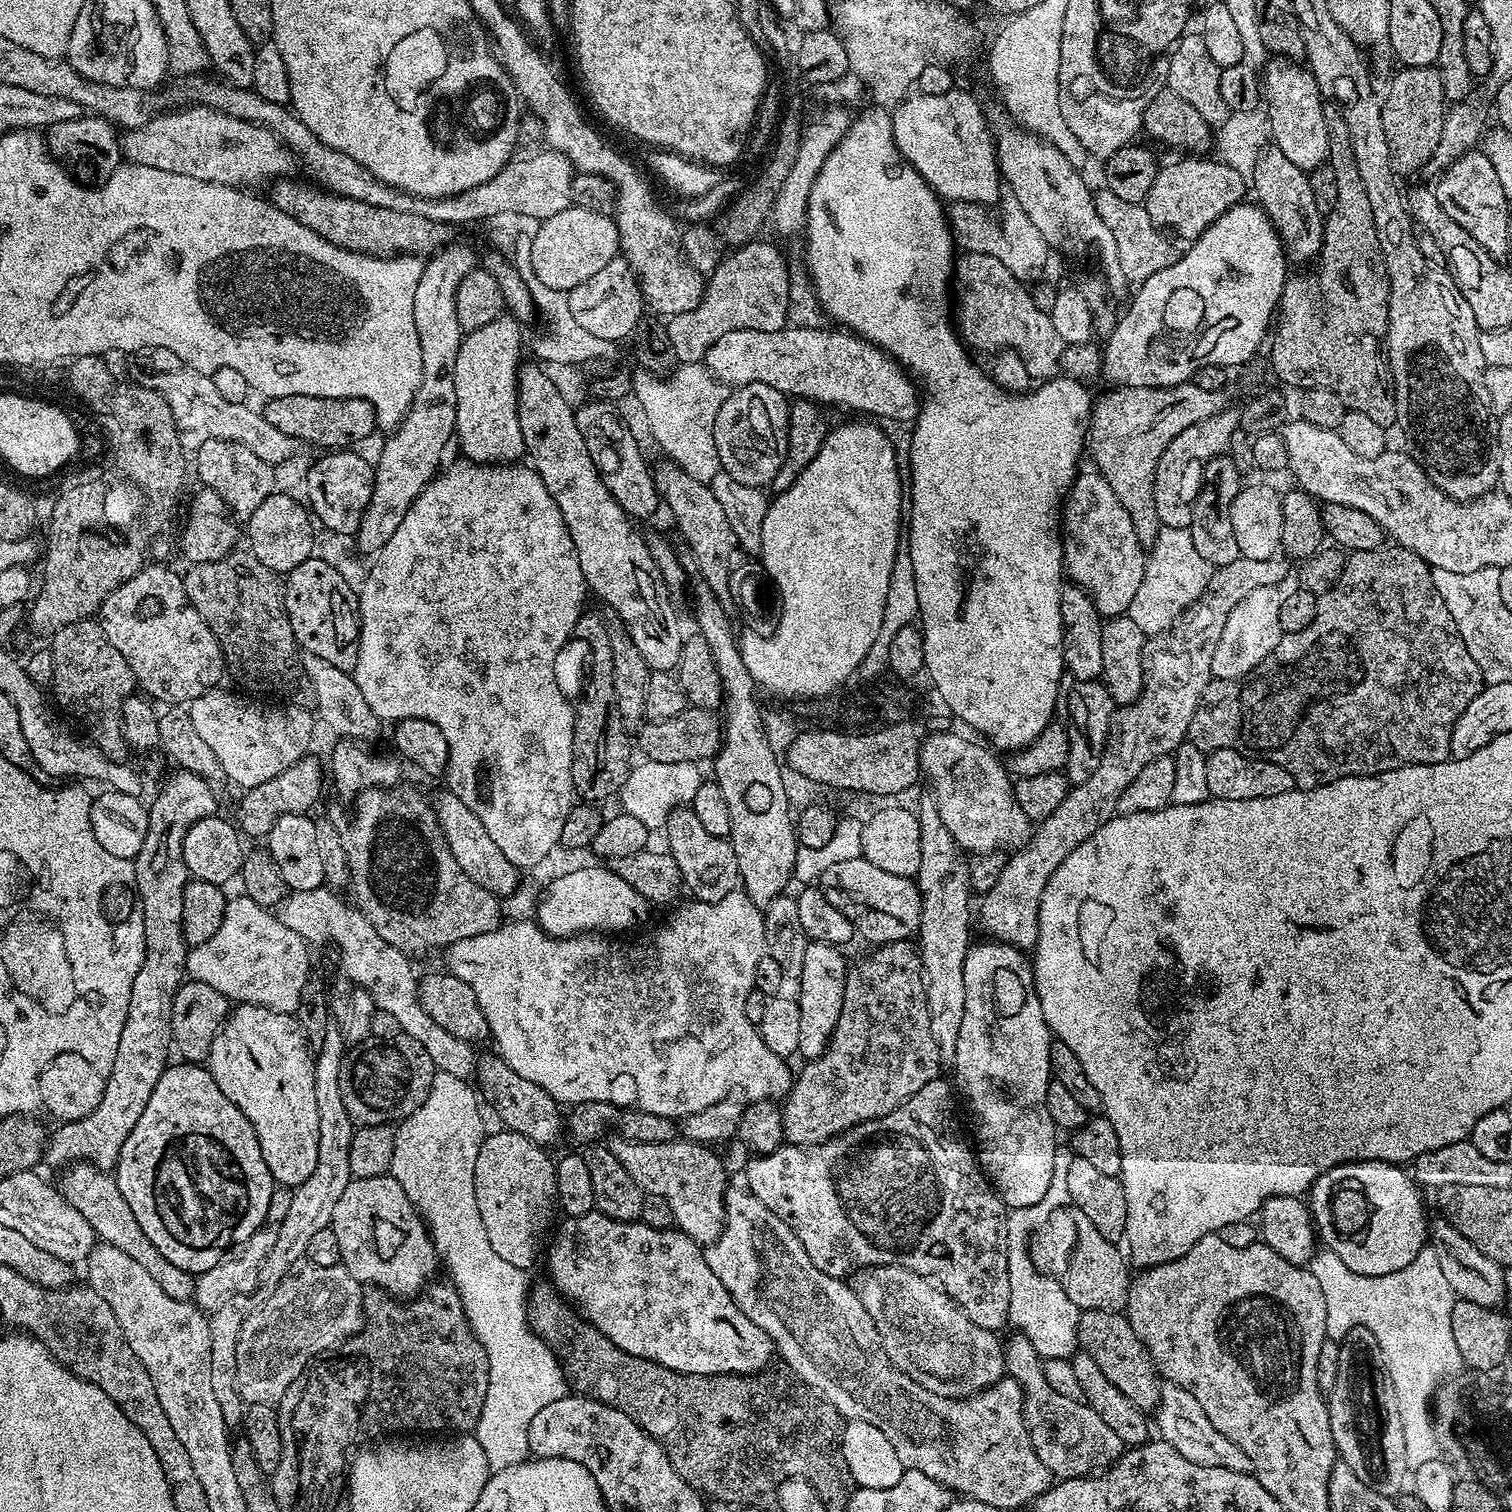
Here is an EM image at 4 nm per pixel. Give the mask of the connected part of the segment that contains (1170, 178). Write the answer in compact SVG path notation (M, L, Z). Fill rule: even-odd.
M1219 158L1213 160L1176 160L1157 171L1154 178L1154 186L1150 186L1150 194L1144 200L1144 209L1150 214L1150 218L1156 223L1157 228L1177 232L1184 242L1197 240L1226 210L1230 210L1236 204L1241 203L1246 196L1246 179L1223 163Z

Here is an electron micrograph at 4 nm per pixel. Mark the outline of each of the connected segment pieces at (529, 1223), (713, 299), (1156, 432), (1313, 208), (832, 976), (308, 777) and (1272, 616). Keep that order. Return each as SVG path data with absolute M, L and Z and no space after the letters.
M499 1131L493 1136L492 1133L485 1135L474 1162L474 1194L478 1198L478 1214L482 1214L482 1226L486 1226L486 1234L494 1251L501 1258L506 1258L506 1262L528 1270L536 1255L539 1252L541 1255L542 1245L553 1227L552 1215L558 1212L556 1165L553 1157L548 1157L544 1153L547 1151L541 1145L530 1142L530 1138L517 1132Z
M757 238L737 247L730 256L725 255L712 276L707 277L704 286L704 297L694 306L694 310L686 310L682 314L671 317L667 321L668 337L672 347L672 355L680 364L698 364L722 334L730 334L730 330L762 330L778 332L788 324L788 273L789 264L784 262L779 250L767 244L764 238Z
M1179 384L1169 388L1125 388L1112 386L1104 397L1097 399L1092 405L1092 419L1088 422L1088 434L1086 448L1092 452L1092 460L1095 471L1100 473L1106 482L1118 494L1118 502L1126 506L1130 518L1134 522L1134 534L1138 534L1138 542L1150 546L1158 538L1161 530L1161 522L1158 518L1158 510L1154 510L1154 474L1158 470L1158 458L1162 458L1162 450L1186 430L1186 426L1194 426L1214 414L1223 412L1226 407L1223 391L1211 392L1202 390L1201 387L1192 384Z
M1267 146L1258 154L1257 161L1254 165L1253 176L1250 179L1250 192L1254 197L1255 203L1268 216L1269 222L1274 226L1274 230L1280 236L1280 242L1284 245L1285 257L1293 265L1304 264L1315 261L1320 254L1322 238L1324 237L1324 218L1325 213L1318 210L1317 204L1314 203L1314 193L1310 191L1310 182L1308 173L1302 171L1294 162L1289 162L1286 154L1274 146Z
M809 942L802 974L798 979L800 996L795 997L800 1016L798 1053L805 1061L817 1060L832 1041L834 1026L838 1026L838 1014L842 1014L842 994L846 986L846 964L844 956L835 944Z
M305 754L301 760L294 762L294 766L290 766L282 774L274 774L270 782L262 782L243 793L244 797L236 808L234 820L245 837L247 835L267 837L274 822L278 822L278 818L286 814L308 814L313 811L311 808L319 802L320 795L324 792L326 768L325 765L324 768L320 765L318 757L312 755Z
M1262 586L1262 590L1254 590L1252 593L1246 594L1246 598L1242 598L1242 602L1238 602L1238 606L1234 606L1234 610L1230 610L1230 618L1226 618L1226 626L1222 626L1222 638L1218 638L1218 647L1214 650L1214 662L1210 662L1210 670L1215 679L1240 681L1243 676L1248 676L1254 671L1258 662L1262 662L1262 658L1266 658L1266 654L1270 654L1270 650L1274 650L1274 646L1278 646L1282 635L1278 626L1280 611L1282 611L1281 589L1270 586Z

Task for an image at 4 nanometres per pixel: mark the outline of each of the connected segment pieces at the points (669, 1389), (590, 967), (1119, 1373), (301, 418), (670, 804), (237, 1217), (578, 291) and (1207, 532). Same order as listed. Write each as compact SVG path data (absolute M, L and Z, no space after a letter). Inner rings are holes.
M543 1282L531 1289L528 1293L528 1318L532 1325L532 1331L537 1333L552 1348L552 1353L560 1360L560 1368L564 1372L564 1378L568 1382L568 1387L573 1393L589 1396L591 1400L597 1400L603 1404L609 1404L612 1408L622 1410L622 1414L626 1414L633 1420L638 1427L649 1432L652 1437L664 1448L664 1453L670 1458L670 1462L674 1466L674 1470L678 1470L678 1474L697 1492L705 1494L713 1501L731 1504L733 1506L747 1506L750 1503L750 1458L769 1458L772 1456L772 1446L838 1446L838 1450L842 1450L840 1445L840 1437L842 1435L842 1417L840 1411L830 1403L830 1401L821 1398L813 1389L809 1388L799 1376L784 1372L772 1372L773 1370L765 1370L757 1372L751 1376L703 1376L702 1374L682 1374L670 1370L666 1366L656 1364L652 1360L646 1358L638 1358L626 1354L626 1350L622 1350L618 1346L614 1346L614 1342L610 1342L610 1338L606 1338L606 1334L599 1332L591 1322L584 1319L555 1288L551 1283Z
M742 890L731 892L728 899L720 904L707 904L695 898L689 901L689 904L684 904L681 908L671 909L673 912L669 914L665 928L656 928L649 936L638 937L636 944L632 940L616 940L620 938L599 932L582 932L578 936L557 938L548 935L532 918L516 920L513 924L504 922L493 932L454 942L446 950L446 968L452 975L462 978L462 982L466 982L470 990L474 990L474 998L478 998L478 1006L482 1006L482 1014L486 1014L491 1039L496 1039L495 1051L508 1063L510 1070L514 1070L514 1074L522 1074L526 1082L542 1086L542 1090L546 1090L546 1094L553 1096L561 1106L606 1102L615 1109L637 1108L639 1112L658 1114L679 1121L690 1114L706 1110L706 1106L714 1106L714 1102L739 1093L739 1088L744 1088L743 1095L749 1101L779 1101L791 1092L794 1072L788 1069L789 1061L785 1057L768 1049L766 1042L762 1042L759 1027L752 1024L750 1018L746 1018L746 998L756 987L754 970L758 970L758 962L766 954L764 912L761 905L754 903Z
M1093 1308L1081 1311L1076 1343L1079 1351L1090 1354L1090 1358L1098 1362L1102 1374L1106 1374L1106 1378L1110 1378L1110 1382L1114 1382L1114 1386L1118 1386L1118 1390L1122 1390L1122 1394L1126 1394L1126 1398L1134 1402L1134 1406L1148 1414L1159 1404L1162 1377L1146 1346L1142 1346L1138 1334L1134 1334L1123 1311L1107 1312Z
M286 394L263 401L262 411L266 422L282 434L290 434L298 442L304 440L316 450L348 450L359 440L364 440L372 431L377 431L376 412L370 402L358 398L335 400L334 398L314 398L306 394Z
M639 761L629 769L626 782L618 793L618 800L622 802L621 809L638 818L650 830L665 827L673 809L689 805L704 782L703 771L699 768L697 763L690 762ZM684 780L688 780L688 784L684 784ZM692 780L696 780L696 784L692 784Z
M187 1062L173 1063L158 1078L138 1126L130 1130L130 1138L122 1146L114 1175L122 1198L126 1198L138 1226L142 1226L142 1234L174 1266L193 1274L219 1269L231 1248L239 1249L265 1227L274 1187L270 1166L262 1158L262 1146L258 1146L258 1134L254 1134L250 1118L218 1090L218 1082L214 1082L207 1067Z
M623 258L607 263L598 274L574 286L567 293L568 306L574 322L587 333L594 334L602 342L624 340L635 333L641 316L645 315L644 295L640 293L640 282L632 273L632 267Z
M1227 454L1215 456L1206 466L1200 493L1194 502L1194 518L1190 529L1194 538L1194 547L1198 549L1198 554L1202 554L1202 558L1206 558L1206 562L1211 564L1213 569L1226 566L1241 556L1231 521L1231 506L1242 487L1240 480L1242 480L1242 473L1236 469Z

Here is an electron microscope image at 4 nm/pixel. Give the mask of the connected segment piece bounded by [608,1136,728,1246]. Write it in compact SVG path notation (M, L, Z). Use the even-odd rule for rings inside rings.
M621 1136L609 1141L611 1152L646 1194L662 1196L670 1203L675 1227L696 1243L707 1246L724 1229L724 1196L728 1189L726 1170L715 1149L683 1138L669 1143L638 1143Z

